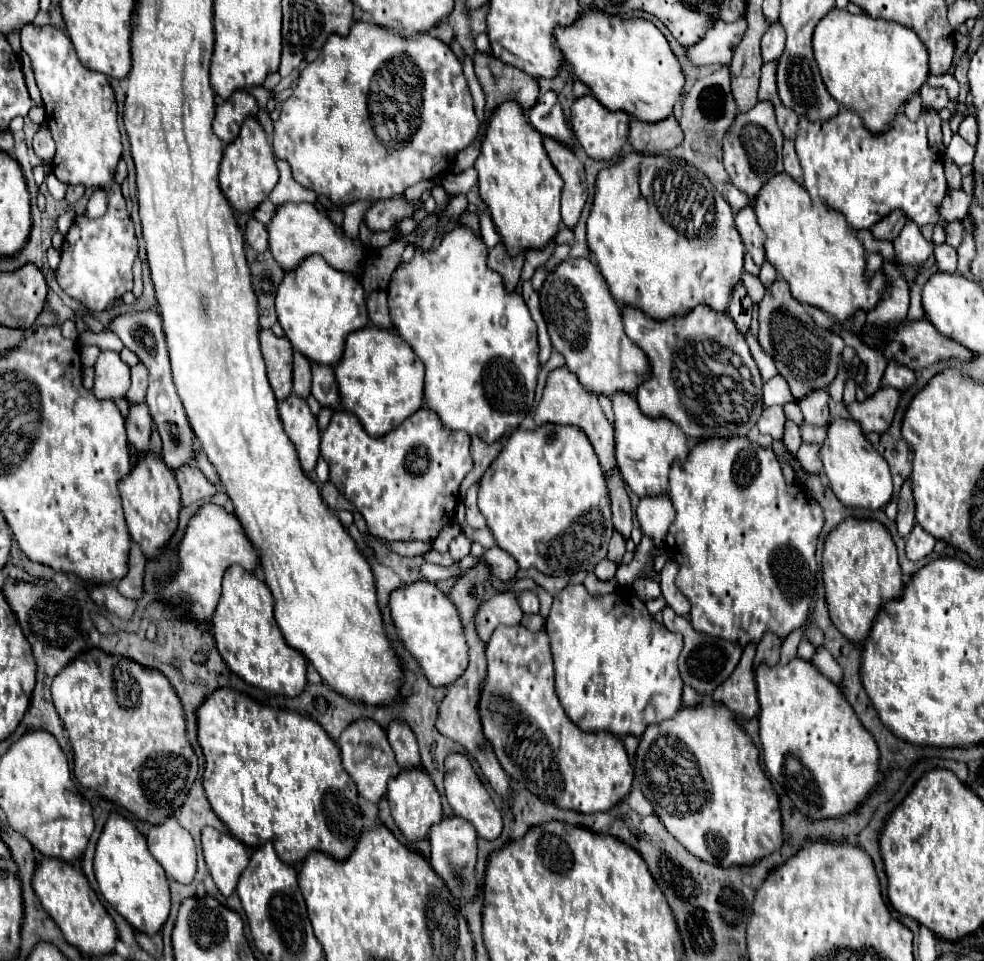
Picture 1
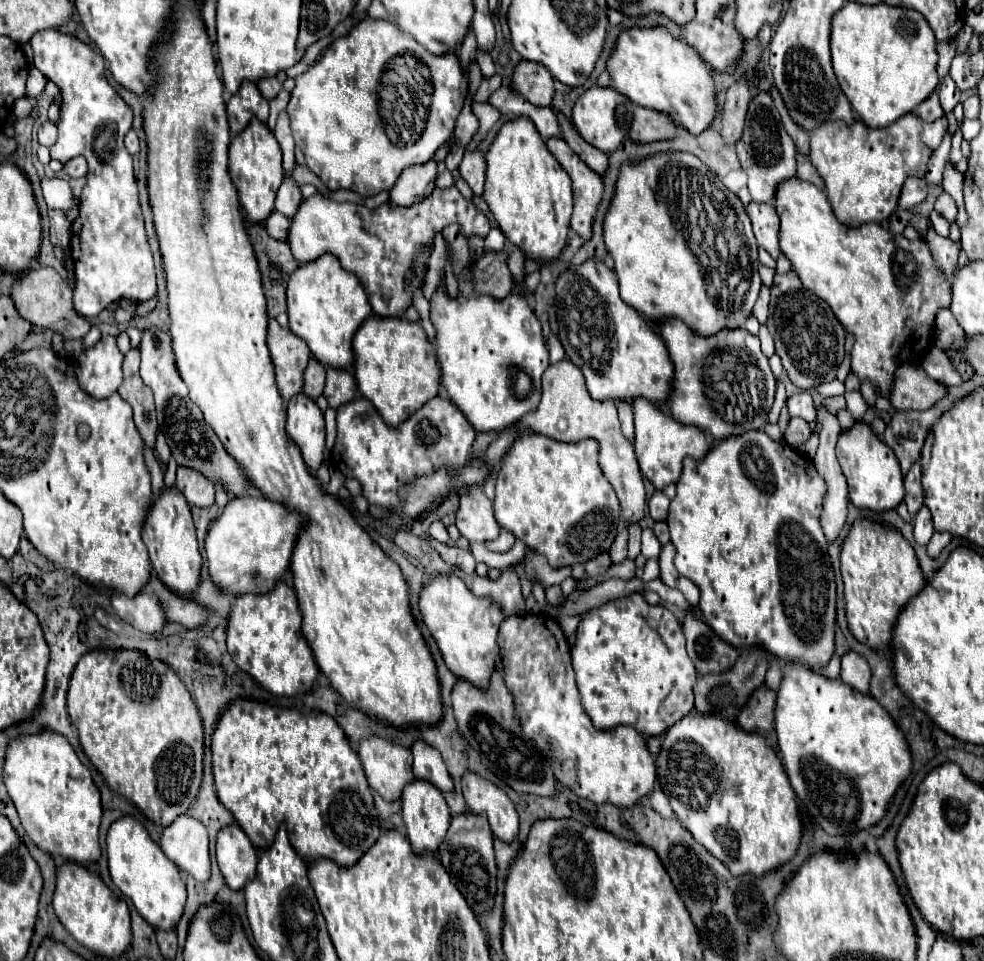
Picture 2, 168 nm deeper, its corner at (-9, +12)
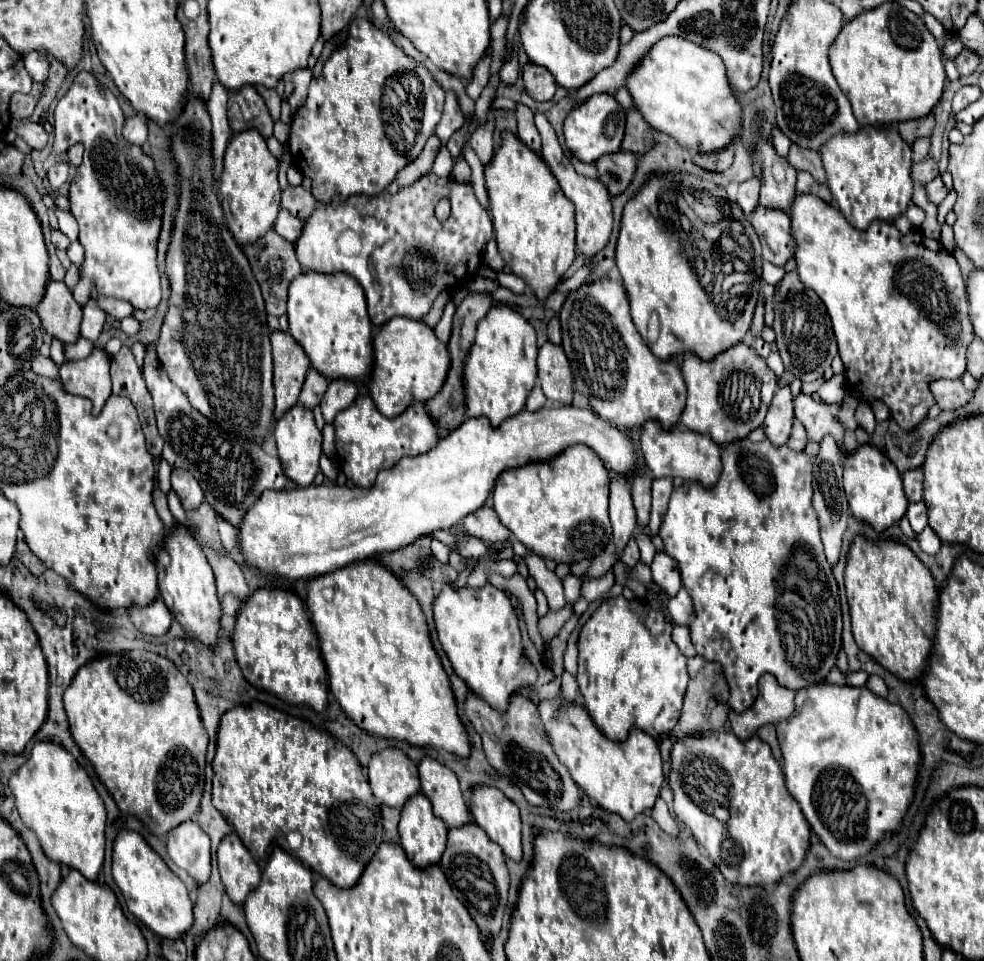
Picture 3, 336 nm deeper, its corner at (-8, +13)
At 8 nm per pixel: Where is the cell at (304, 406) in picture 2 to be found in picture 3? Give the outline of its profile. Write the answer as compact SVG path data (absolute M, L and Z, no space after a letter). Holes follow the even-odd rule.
M294 405L276 423L274 441L276 441L278 457L280 457L280 463L284 465L286 477L292 483L296 483L298 487L308 487L314 481L316 473L318 473L318 459L322 455L322 433L320 433L320 429L314 423L312 411L306 409L306 407L302 407L302 405Z

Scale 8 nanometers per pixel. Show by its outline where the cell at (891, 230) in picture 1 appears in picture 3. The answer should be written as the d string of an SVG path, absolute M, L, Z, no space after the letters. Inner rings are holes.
M924 159L924 161L920 161L920 163L914 163L912 165L912 179L914 181L920 181L920 183L928 183L928 181L932 181L934 177L938 175L938 165L936 165L936 161L934 159Z

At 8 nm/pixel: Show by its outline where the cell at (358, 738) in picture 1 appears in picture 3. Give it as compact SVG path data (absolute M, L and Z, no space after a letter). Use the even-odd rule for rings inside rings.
M400 749L376 753L368 767L368 779L374 797L394 809L402 809L420 791L418 767Z

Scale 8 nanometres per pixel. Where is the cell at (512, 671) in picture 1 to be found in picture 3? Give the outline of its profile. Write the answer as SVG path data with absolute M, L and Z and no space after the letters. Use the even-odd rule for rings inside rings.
M560 697L556 701L542 701L538 711L558 759L568 767L572 779L590 799L594 799L606 811L618 813L626 821L654 807L654 801L664 783L662 757L654 737L634 729L624 743L614 743L592 723L582 705L574 703L564 707ZM560 725L562 731L558 731Z

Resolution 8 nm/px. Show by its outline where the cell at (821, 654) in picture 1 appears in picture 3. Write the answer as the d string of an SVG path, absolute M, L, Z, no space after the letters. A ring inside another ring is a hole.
M872 675L870 679L868 679L868 683L866 683L866 687L872 691L872 693L876 693L876 695L880 695L880 697L886 697L888 695L888 689L886 689L886 683L878 677L878 675Z

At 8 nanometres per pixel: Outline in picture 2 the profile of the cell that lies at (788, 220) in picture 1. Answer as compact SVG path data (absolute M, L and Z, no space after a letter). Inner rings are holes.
M789 178L789 182L781 182L781 186L777 186L775 210L781 218L781 252L791 260L803 286L827 300L845 330L855 334L851 370L859 376L859 380L869 378L881 388L881 394L887 396L893 384L895 368L927 348L935 314L939 308L947 308L951 300L949 282L939 276L929 248L923 240L909 242L905 236L891 234L881 224L845 226L835 218L825 192L809 182L801 182L799 178Z

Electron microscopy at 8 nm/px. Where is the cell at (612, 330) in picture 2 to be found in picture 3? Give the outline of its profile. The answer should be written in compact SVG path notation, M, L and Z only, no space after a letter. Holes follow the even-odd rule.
M604 277L592 285L578 287L564 301L560 323L562 323L562 349L572 365L574 385L584 397L588 397L592 411L600 419L630 433L634 429L642 429L642 425L650 419L658 421L660 427L666 431L676 427L686 405L684 377L674 361L656 359L648 349L648 345L644 343L644 339L640 337L640 333L636 331L634 321L630 317L630 303L622 283Z

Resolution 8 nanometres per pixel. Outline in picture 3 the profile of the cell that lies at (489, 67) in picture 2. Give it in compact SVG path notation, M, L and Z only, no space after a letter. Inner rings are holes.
M518 105L516 117L518 117L518 137L520 137L520 141L540 155L542 143L540 143L538 129L534 125L534 113L526 105Z

